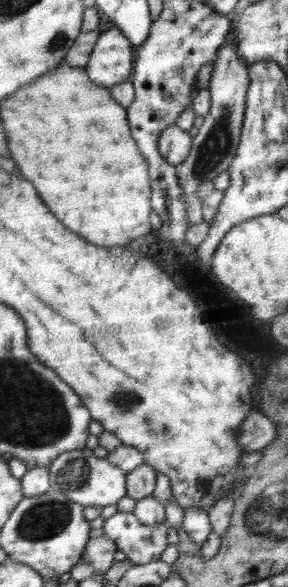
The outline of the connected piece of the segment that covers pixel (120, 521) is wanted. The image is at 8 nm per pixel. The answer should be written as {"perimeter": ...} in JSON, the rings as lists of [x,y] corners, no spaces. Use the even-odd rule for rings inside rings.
{"perimeter":[[[117,511],[103,524],[103,532],[127,555],[134,566],[160,560],[169,542],[167,521],[157,525],[143,525],[132,512]]]}

